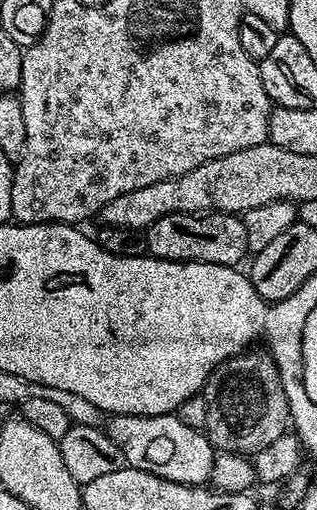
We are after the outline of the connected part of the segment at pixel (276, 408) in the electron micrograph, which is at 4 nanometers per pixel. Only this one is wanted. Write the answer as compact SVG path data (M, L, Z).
M259 348L220 362L201 391L209 404L205 433L216 451L254 456L261 448L273 444L277 436L288 433L291 413L279 379L279 365L270 353L262 354L255 349Z

